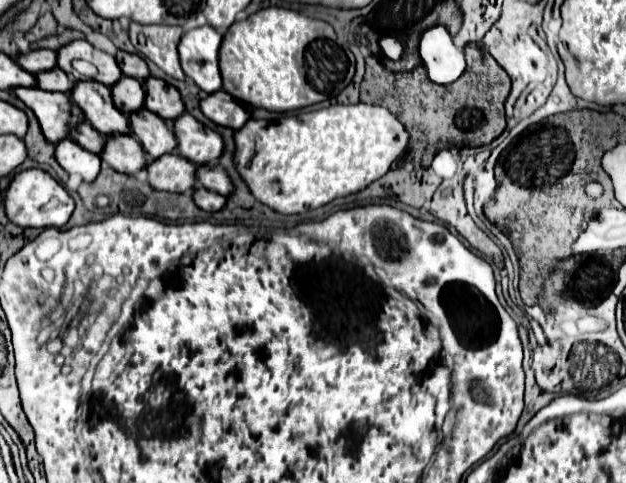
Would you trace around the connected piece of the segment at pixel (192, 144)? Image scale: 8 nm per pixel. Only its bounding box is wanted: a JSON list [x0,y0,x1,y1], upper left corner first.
[174,114,224,164]

